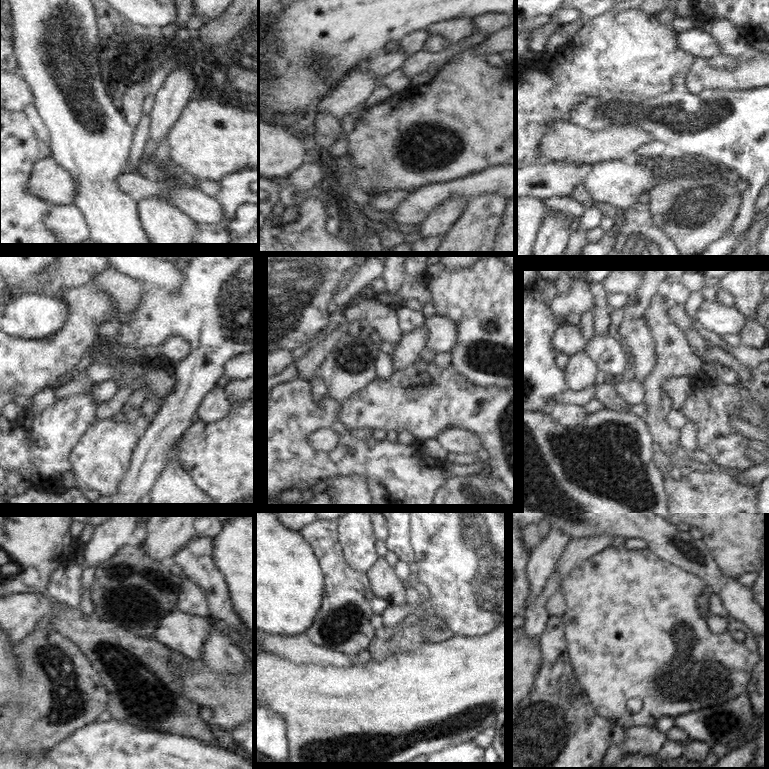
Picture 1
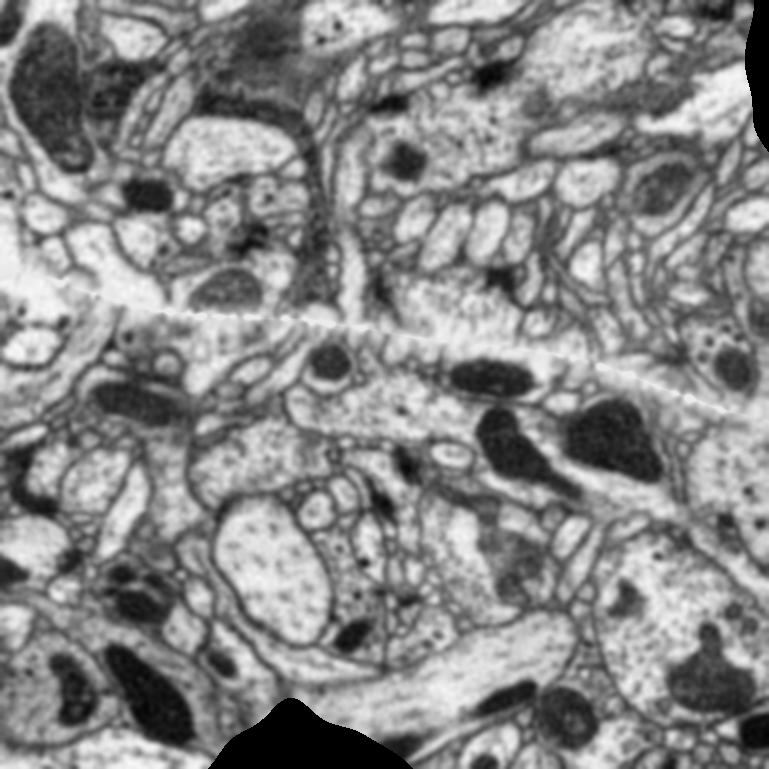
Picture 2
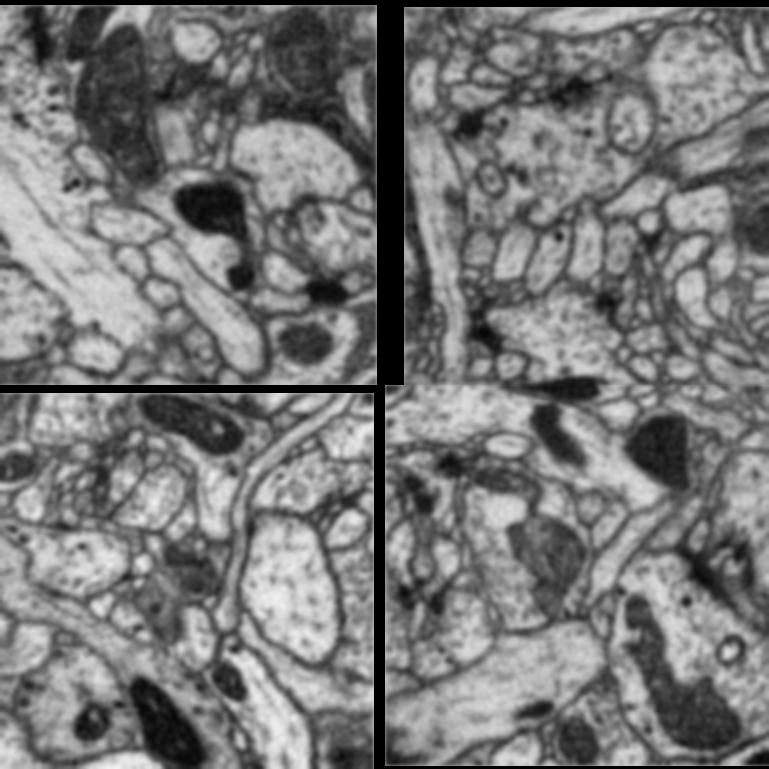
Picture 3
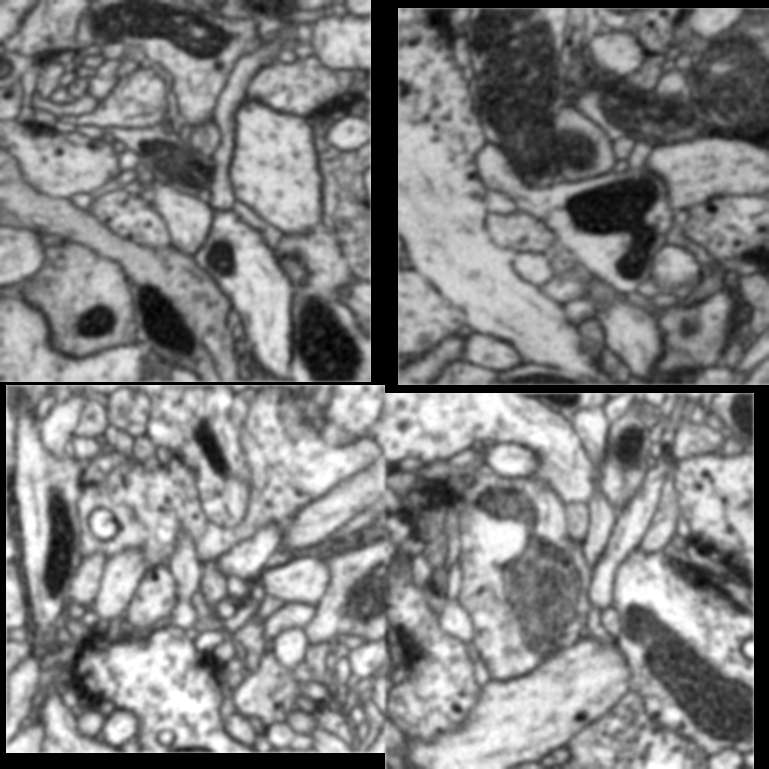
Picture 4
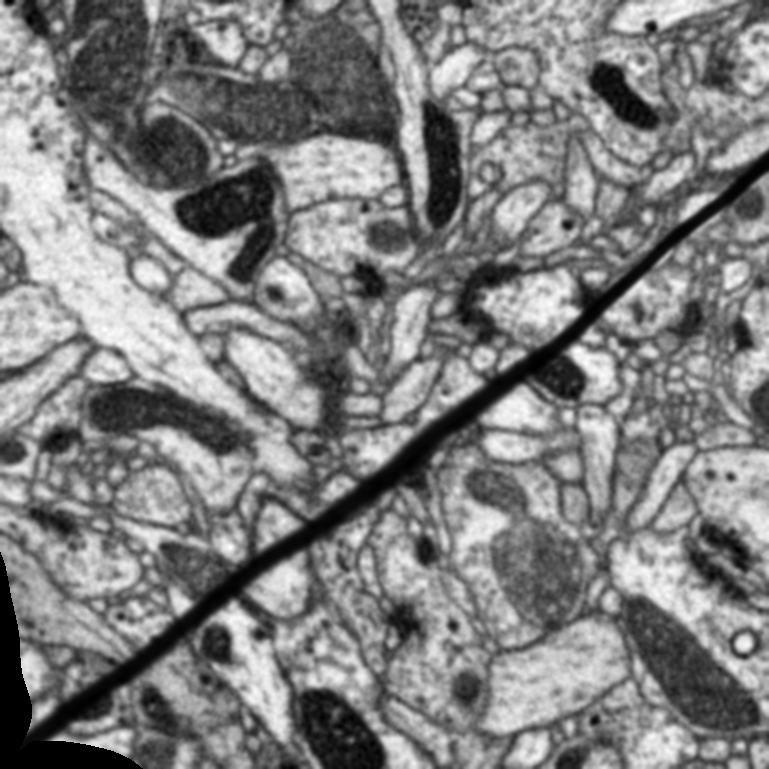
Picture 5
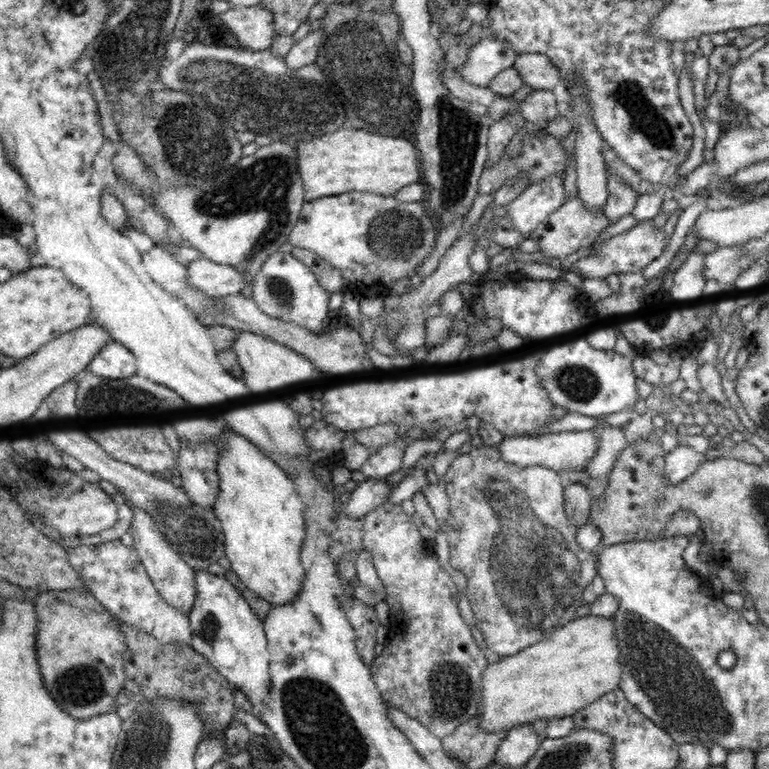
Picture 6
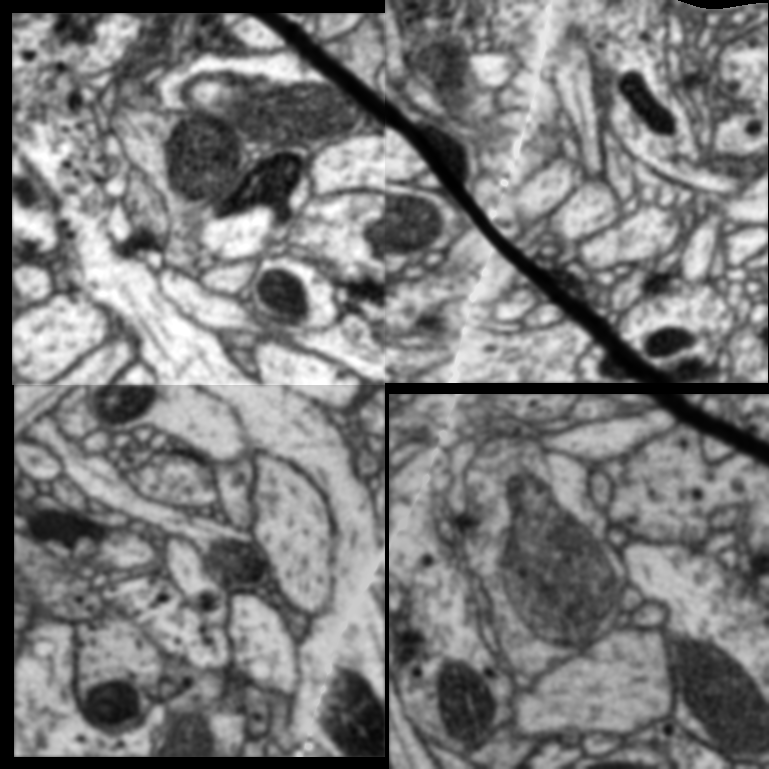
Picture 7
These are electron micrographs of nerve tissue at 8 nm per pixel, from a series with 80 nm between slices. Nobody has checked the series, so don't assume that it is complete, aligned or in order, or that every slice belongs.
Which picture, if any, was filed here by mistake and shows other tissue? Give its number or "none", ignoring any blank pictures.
none

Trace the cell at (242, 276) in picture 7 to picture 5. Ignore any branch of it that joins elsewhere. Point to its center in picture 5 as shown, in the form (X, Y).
(192, 290)

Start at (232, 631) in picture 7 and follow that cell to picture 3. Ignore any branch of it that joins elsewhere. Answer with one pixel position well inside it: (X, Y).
(280, 734)

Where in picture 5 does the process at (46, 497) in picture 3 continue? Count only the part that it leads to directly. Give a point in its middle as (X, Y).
(6, 490)

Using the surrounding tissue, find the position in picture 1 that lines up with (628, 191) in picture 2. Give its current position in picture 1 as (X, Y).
(669, 200)

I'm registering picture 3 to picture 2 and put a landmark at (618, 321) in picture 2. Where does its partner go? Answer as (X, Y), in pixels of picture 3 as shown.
(721, 354)

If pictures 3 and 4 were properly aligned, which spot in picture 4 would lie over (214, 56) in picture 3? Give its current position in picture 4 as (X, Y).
(632, 75)

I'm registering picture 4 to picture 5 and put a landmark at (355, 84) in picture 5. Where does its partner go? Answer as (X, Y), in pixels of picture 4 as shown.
(753, 92)

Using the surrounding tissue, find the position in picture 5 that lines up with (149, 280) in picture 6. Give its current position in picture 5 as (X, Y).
(142, 291)

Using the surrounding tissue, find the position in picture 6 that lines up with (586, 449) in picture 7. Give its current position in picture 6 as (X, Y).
(558, 460)

